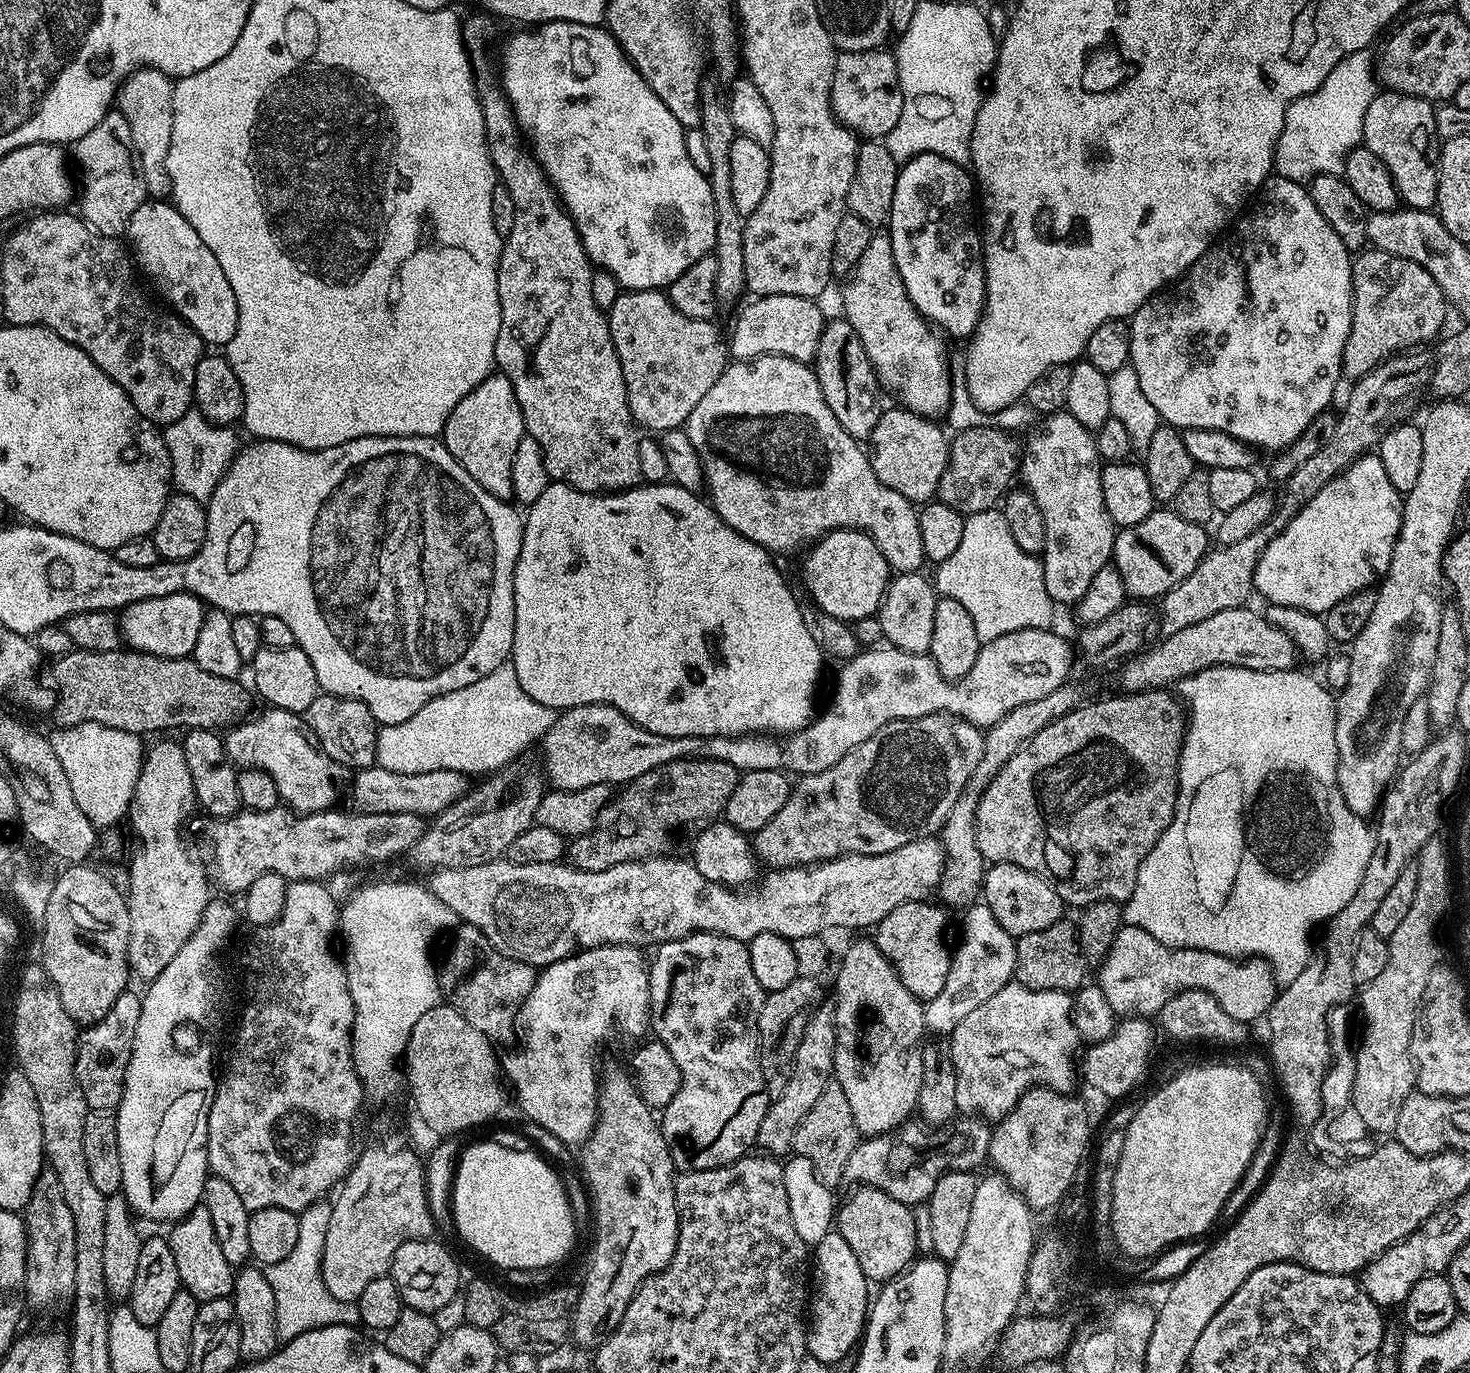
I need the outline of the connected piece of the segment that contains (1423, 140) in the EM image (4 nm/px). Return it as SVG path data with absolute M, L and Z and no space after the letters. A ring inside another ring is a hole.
M1377 91L1374 102L1370 102L1370 110L1366 110L1362 144L1382 158L1386 170L1390 170L1397 197L1407 207L1435 209L1442 141L1436 135L1436 108L1433 101L1410 94Z

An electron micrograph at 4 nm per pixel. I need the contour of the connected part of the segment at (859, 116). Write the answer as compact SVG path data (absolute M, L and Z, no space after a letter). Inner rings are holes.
M888 50L840 52L830 98L833 114L857 137L886 138L902 115L902 86L898 82L895 55Z

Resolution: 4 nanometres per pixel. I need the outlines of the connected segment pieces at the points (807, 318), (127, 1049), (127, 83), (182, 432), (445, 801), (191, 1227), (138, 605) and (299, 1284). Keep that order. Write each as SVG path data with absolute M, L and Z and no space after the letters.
M762 296L749 299L749 304L736 316L730 335L733 361L757 360L760 356L789 356L811 365L816 359L818 342L826 323L826 315L815 299L806 296Z
M126 990L118 994L114 1006L110 1006L106 1018L87 1025L76 1041L76 1077L78 1086L94 1112L112 1112L119 1108L126 1086L126 1070L134 1050L134 1034L138 1030L138 1018L142 1018L142 996L138 991Z
M137 68L120 85L115 107L130 122L132 145L144 176L144 190L149 197L167 201L172 195L172 179L168 173L170 134L174 126L173 81L157 68Z
M190 410L182 418L163 429L162 435L172 463L172 488L195 500L208 501L224 471L232 465L232 458L238 451L236 436L228 426L212 424L200 412Z
M379 766L359 769L351 777L351 811L362 814L418 814L435 818L470 791L469 777L458 770L432 770L426 774L398 774Z
M201 1202L194 1210L190 1210L190 1214L175 1221L171 1228L172 1233L167 1233L166 1239L170 1250L174 1250L174 1263L178 1265L181 1289L194 1294L194 1298L201 1302L229 1299L232 1294L234 1266L226 1262L221 1248L218 1247L210 1210L206 1210L206 1206Z
M188 592L166 594L166 598L146 598L126 606L119 613L120 635L123 643L133 652L188 658L194 650L194 642L198 640L198 630L202 630L205 611L204 601Z
M317 1202L299 1213L298 1243L294 1250L282 1258L282 1262L269 1264L266 1275L270 1282L270 1290L274 1290L274 1306L276 1307L276 1335L281 1341L292 1340L298 1334L306 1334L306 1330L314 1330L322 1326L335 1324L360 1324L360 1315L355 1303L339 1300L326 1290L326 1282L322 1278L322 1250L326 1246L326 1230L330 1227L331 1203Z

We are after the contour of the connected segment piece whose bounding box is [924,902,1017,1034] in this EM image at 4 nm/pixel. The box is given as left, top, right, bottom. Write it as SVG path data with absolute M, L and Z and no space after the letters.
M976 902L967 909L964 929L960 932L960 945L955 945L950 962L950 974L946 976L946 986L934 999L924 1004L924 1026L929 1033L951 1034L958 1022L978 1010L982 1002L994 998L1002 986L1006 986L1016 975L1016 941L994 918L990 906Z

